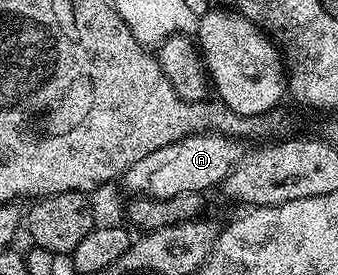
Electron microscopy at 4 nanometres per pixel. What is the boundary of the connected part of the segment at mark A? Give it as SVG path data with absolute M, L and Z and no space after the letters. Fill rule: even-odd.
M201 133L187 135L184 139L174 141L162 149L154 149L147 157L142 157L130 169L126 169L122 176L124 187L136 197L150 199L169 199L178 197L178 193L208 193L211 187L219 188L225 177L234 169L246 152L246 147L241 140L232 138L231 135L217 135L215 133Z

